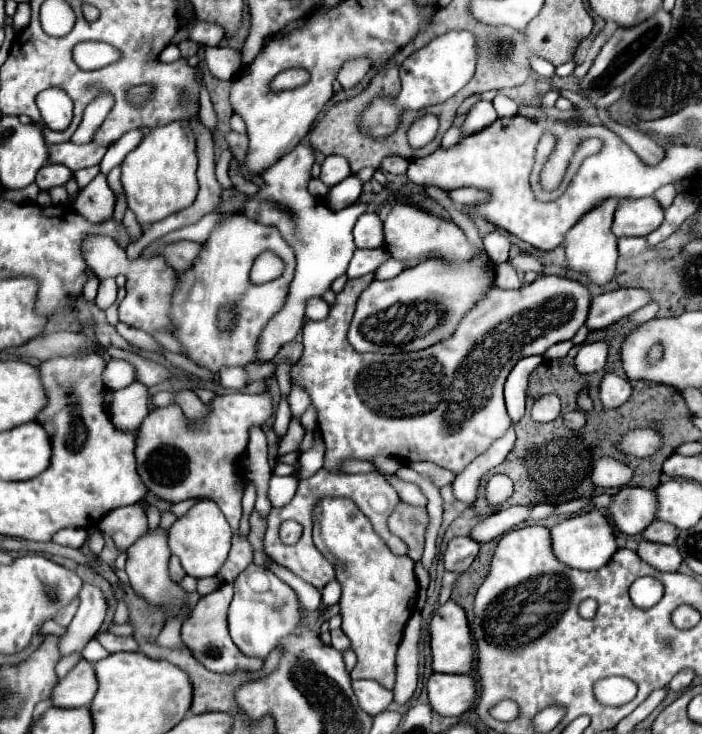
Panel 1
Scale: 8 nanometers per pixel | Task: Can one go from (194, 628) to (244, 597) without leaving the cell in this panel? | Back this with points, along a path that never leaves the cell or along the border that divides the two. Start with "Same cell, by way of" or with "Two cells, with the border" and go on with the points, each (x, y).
Two cells, with the border (234, 582), (234, 597), (228, 610), (228, 628), (231, 639), (247, 657), (256, 657), (264, 660)

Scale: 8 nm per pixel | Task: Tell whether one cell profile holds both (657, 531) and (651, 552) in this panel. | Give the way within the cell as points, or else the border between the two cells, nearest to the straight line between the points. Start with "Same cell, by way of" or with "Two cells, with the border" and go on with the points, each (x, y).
Two cells, with the border (643, 539), (658, 544), (675, 544)

